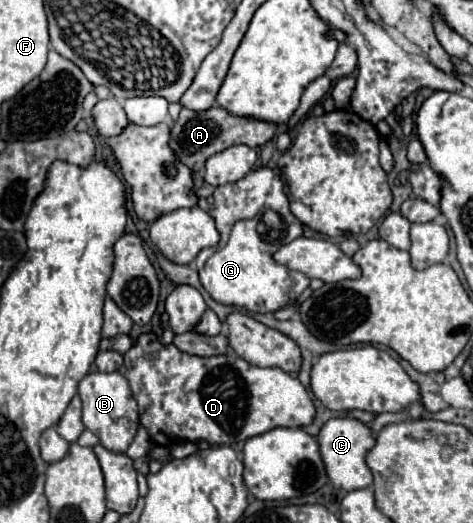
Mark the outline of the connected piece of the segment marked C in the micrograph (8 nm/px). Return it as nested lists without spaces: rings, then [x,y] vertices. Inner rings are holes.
[[[353,417],[329,419],[321,427],[317,443],[319,443],[319,451],[321,451],[321,457],[323,457],[329,481],[335,489],[355,491],[355,489],[361,489],[361,487],[369,487],[373,483],[373,475],[371,475],[371,471],[365,463],[365,455],[375,445],[375,439],[371,435],[371,429],[365,423],[361,423]]]

